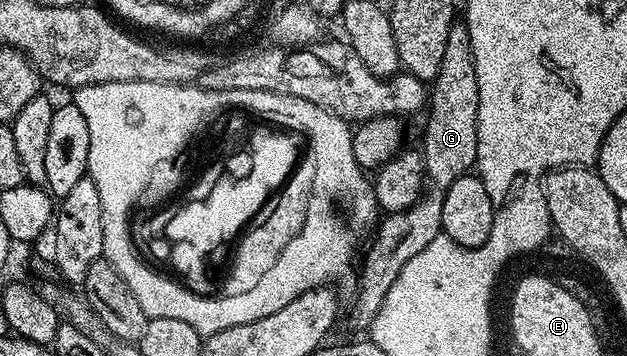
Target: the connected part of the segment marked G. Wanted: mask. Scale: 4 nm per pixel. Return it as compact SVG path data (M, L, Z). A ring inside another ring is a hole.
M453 23L446 38L442 66L430 84L430 111L427 116L428 125L424 128L422 147L426 191L414 206L401 212L389 212L383 217L385 220L381 222L364 256L364 265L358 268L360 289L352 304L352 324L356 328L367 329L371 325L382 306L382 298L386 298L394 278L398 278L402 272L402 266L406 266L414 254L426 250L426 246L430 246L430 242L441 235L444 192L458 178L469 175L475 169L478 154L478 74L474 70L474 54L467 23Z

